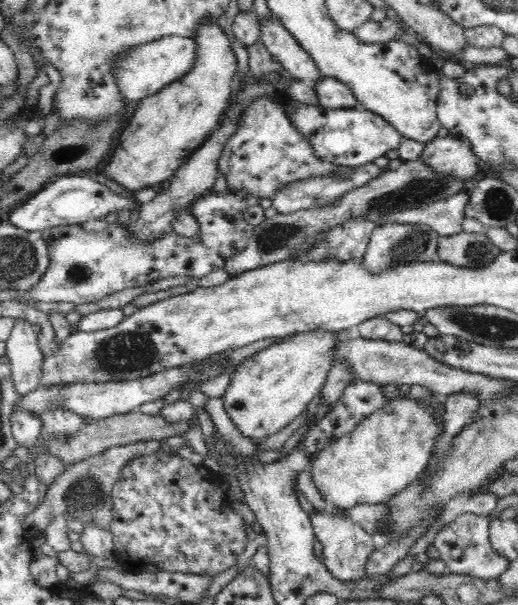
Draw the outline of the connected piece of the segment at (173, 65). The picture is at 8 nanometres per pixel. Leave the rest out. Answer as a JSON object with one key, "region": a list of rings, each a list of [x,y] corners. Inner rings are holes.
{"region":[[[165,36],[147,44],[123,50],[113,60],[113,75],[121,94],[127,101],[141,101],[143,98],[158,94],[163,88],[185,76],[197,58],[197,47],[192,37]]]}

